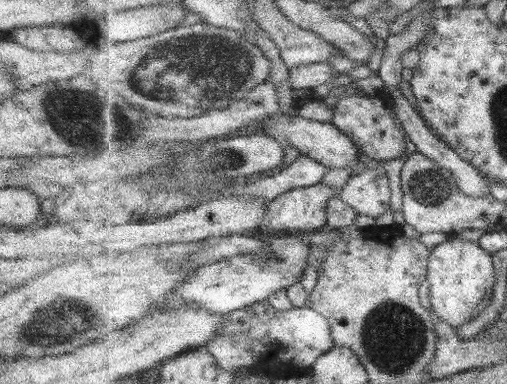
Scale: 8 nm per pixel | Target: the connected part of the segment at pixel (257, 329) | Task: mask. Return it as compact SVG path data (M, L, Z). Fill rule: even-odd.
M310 305L286 312L276 311L274 315L264 313L262 315L254 314L254 317L248 315L244 309L230 313L227 318L227 324L223 330L217 334L239 335L246 333L253 340L253 351L255 357L264 358L271 354L272 356L284 356L285 362L294 364L296 368L313 368L315 362L328 351L335 347L335 338L332 334L331 322L316 309ZM273 352L273 353L270 353Z

